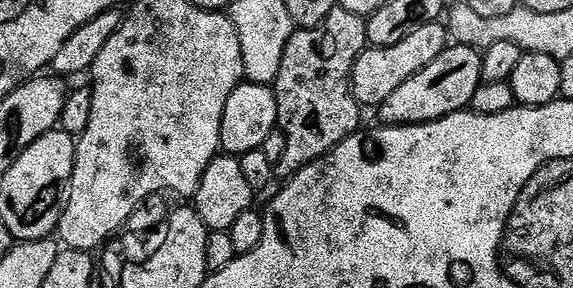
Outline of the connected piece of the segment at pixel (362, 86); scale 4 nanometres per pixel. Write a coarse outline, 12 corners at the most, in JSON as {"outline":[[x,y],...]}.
{"outline":[[442,22],[355,58],[351,94],[378,109],[448,46]]}

